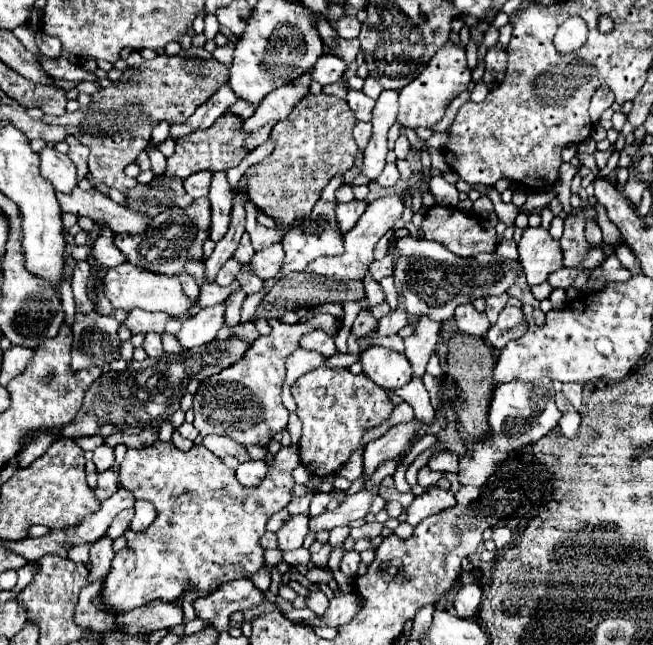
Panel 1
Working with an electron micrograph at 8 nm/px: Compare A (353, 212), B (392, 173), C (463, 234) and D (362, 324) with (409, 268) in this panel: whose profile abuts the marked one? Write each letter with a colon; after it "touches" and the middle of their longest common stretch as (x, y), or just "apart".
A: apart
B: apart
C: touches (455, 253)
D: touches (374, 329)

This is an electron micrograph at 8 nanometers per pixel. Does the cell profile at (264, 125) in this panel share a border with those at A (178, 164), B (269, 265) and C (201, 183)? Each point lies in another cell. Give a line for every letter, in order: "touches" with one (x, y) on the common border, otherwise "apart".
A: touches (243, 137)
B: apart
C: apart

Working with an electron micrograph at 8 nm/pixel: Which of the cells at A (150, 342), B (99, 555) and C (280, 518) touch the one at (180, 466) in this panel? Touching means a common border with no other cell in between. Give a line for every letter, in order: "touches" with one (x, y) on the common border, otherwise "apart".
A: apart
B: touches (110, 566)
C: touches (271, 515)

